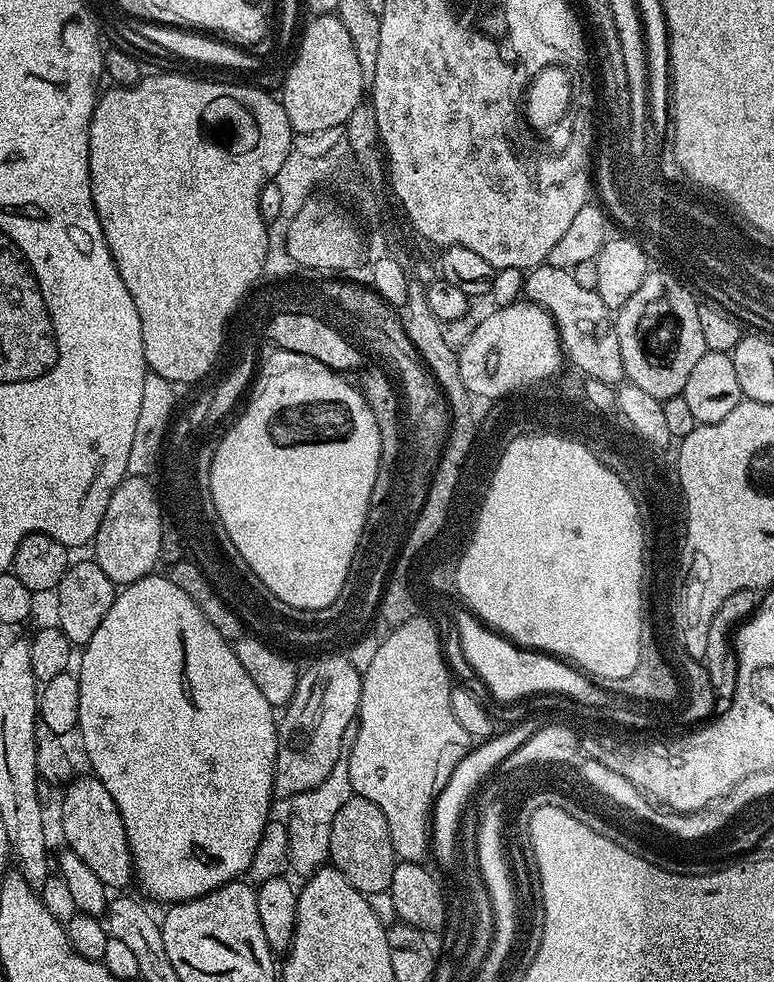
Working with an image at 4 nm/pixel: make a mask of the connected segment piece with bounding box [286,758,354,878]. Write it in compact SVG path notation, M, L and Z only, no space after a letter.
M341 758L338 762L334 762L334 770L330 770L326 782L314 786L314 790L306 790L302 794L291 797L292 813L286 816L290 838L288 867L293 873L296 871L300 878L311 876L329 859L331 824L338 810L342 809L353 794L348 761Z

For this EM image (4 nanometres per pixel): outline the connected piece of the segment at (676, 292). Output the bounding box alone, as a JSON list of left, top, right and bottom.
[614,271,706,402]

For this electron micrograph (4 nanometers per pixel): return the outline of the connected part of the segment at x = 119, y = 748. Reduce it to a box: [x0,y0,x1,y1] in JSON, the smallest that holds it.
[78,574,278,905]

